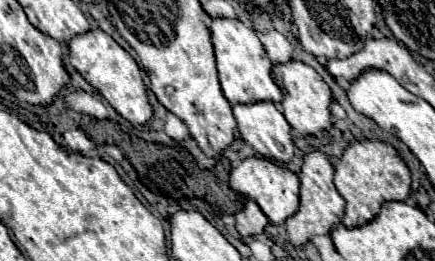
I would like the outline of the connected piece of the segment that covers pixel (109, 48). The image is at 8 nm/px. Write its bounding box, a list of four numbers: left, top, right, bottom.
[66,28,152,124]

